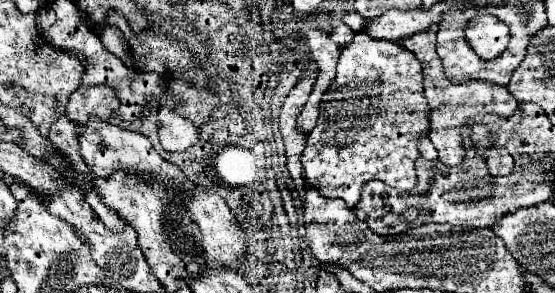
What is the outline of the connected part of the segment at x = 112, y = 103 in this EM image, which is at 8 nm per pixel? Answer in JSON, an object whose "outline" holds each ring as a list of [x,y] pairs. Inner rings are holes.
{"outline":[[[90,86],[78,88],[70,94],[68,102],[68,116],[74,122],[88,122],[90,116],[98,116],[100,120],[110,120],[112,114],[118,110],[120,102],[110,86]]]}

